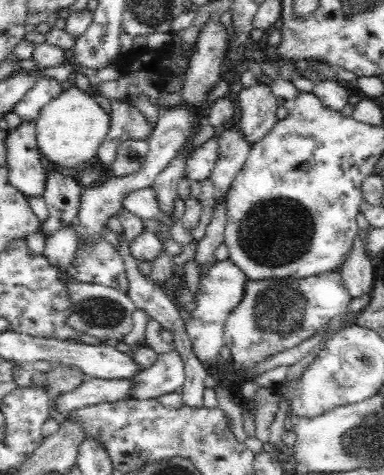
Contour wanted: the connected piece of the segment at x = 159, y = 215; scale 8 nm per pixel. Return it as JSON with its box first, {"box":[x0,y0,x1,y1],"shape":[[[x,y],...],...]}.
{"box":[123,186,176,228],"shape":[[[151,186],[130,194],[130,196],[123,200],[123,207],[127,208],[138,218],[156,220],[169,228],[176,222],[176,217],[172,212],[166,214],[161,210],[158,197]]]}

